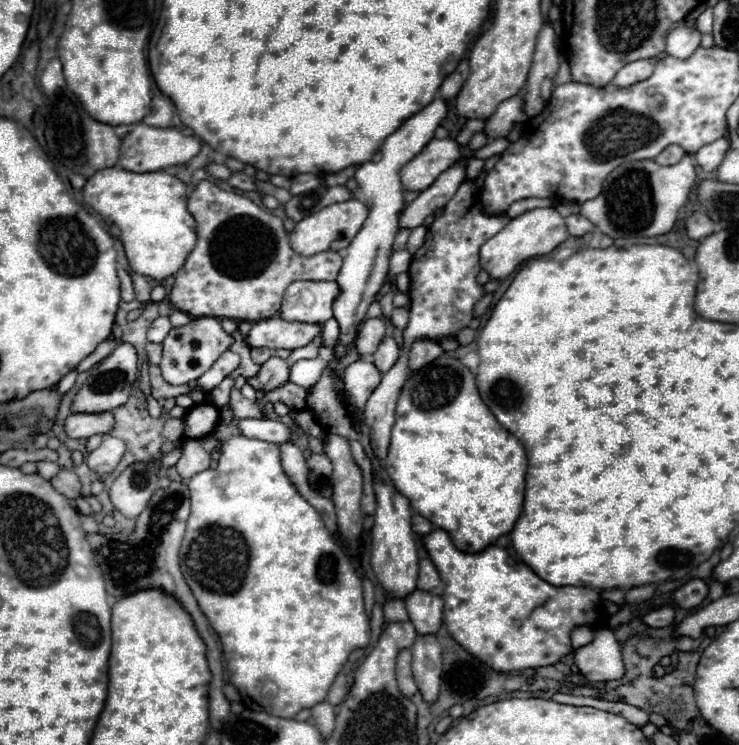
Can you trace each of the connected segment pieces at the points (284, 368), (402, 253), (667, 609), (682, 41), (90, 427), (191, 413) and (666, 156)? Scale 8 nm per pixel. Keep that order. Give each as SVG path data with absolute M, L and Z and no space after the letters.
M272 356L272 360L264 362L258 370L256 376L248 378L246 382L256 390L264 390L264 392L272 392L280 386L284 386L286 382L290 380L290 366L286 360L278 358L278 356Z
M398 250L390 256L390 270L388 270L388 282L392 282L398 274L408 272L410 268L410 252L408 250Z
M662 606L660 610L650 610L644 614L644 624L652 628L666 628L674 622L674 608L672 606Z
M682 24L666 36L666 52L680 60L688 60L688 56L692 56L692 52L698 46L700 46L700 32L696 30L696 26Z
M112 412L102 414L70 414L64 422L64 430L70 438L90 438L94 434L106 434L114 426Z
M208 402L194 404L192 408L188 408L188 412L184 416L184 438L200 440L200 438L212 434L218 424L218 418L220 418L220 412L216 406L208 404Z
M672 144L672 146L668 146L664 152L660 152L654 160L656 160L656 164L668 166L668 164L678 164L684 156L686 156L684 148L680 148L678 144Z

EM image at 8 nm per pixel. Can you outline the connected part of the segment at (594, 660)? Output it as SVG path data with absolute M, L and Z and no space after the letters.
M608 628L596 630L590 644L574 650L574 662L590 682L608 682L624 674L620 644Z

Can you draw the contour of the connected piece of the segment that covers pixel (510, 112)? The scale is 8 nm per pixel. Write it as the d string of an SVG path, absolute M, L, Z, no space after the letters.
M512 96L512 98L504 100L496 108L496 112L486 120L484 134L488 138L504 138L512 130L514 122L524 122L524 120L526 120L526 114L522 112L522 98Z

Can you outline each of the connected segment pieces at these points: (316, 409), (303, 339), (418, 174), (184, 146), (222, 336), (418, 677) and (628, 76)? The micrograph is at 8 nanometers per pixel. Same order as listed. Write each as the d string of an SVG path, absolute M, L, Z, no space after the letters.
M324 370L320 380L308 390L308 408L314 412L318 424L328 432L344 436L346 440L360 440L362 436L354 430L352 418L344 412L340 396L336 396L336 380L332 380L332 370Z
M268 318L252 326L248 334L248 346L266 346L270 350L278 348L294 350L310 344L320 332L322 324L286 322L282 318Z
M430 140L426 148L414 156L400 172L402 186L410 192L422 192L426 190L444 170L448 170L452 164L462 160L462 152L456 140Z
M136 124L136 128L122 140L118 164L130 172L154 172L168 166L186 164L200 152L202 142L196 136L186 136L176 128L154 128L148 124Z
M202 316L202 318L192 318L186 326L172 328L168 336L164 338L164 356L160 362L162 376L168 384L188 384L192 380L198 380L218 358L224 354L232 344L232 336L226 334L220 326L220 320Z
M416 636L412 646L412 672L424 702L432 704L440 696L442 650L436 636Z
M650 60L630 62L630 64L626 64L626 66L614 76L612 84L616 84L616 86L632 86L632 84L636 84L636 82L642 82L642 80L650 78L650 76L652 76L652 70L654 70L654 66L652 66Z

